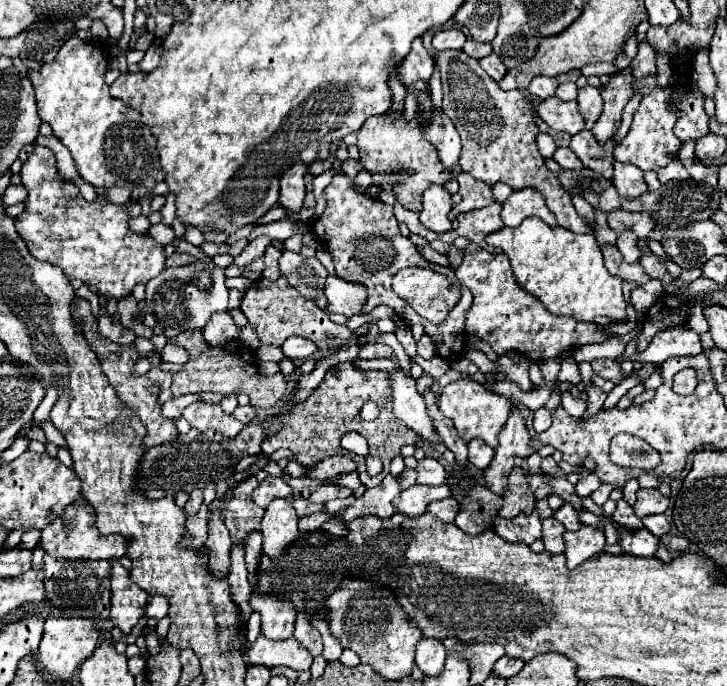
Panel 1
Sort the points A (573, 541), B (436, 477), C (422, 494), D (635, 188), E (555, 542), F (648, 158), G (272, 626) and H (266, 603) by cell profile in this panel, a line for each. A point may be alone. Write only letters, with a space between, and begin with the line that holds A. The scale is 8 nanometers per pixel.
A
B
C
D
E
F
G H

